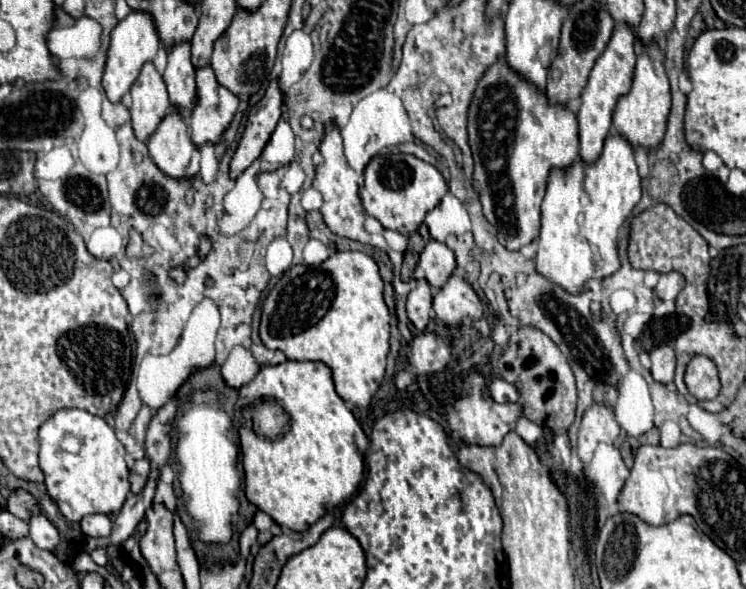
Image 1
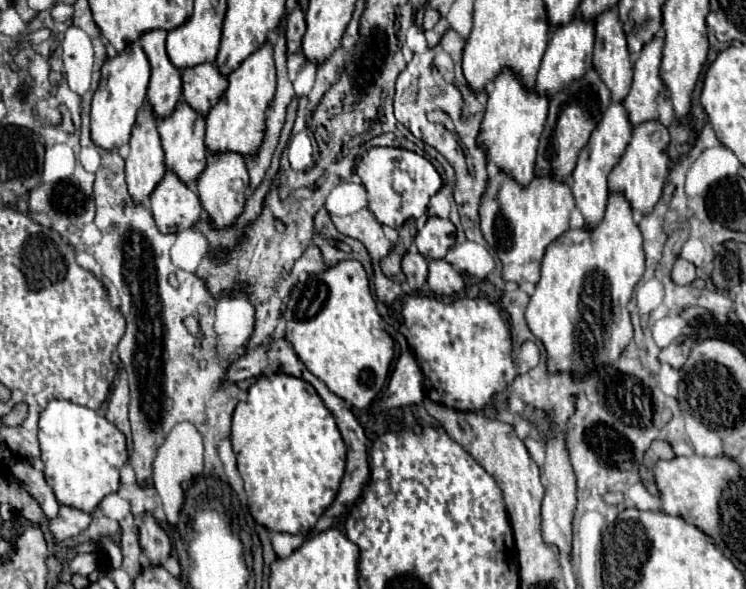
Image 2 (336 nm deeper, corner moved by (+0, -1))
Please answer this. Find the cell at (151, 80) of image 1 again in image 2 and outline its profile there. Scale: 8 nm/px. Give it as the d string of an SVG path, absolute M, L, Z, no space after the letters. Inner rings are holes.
M151 110L147 112L139 112L133 134L131 134L131 142L129 142L129 156L125 162L125 180L127 180L127 188L129 188L129 196L135 204L143 204L151 192L157 188L157 184L163 180L165 176L165 162L163 162L163 148L161 148L161 138L157 132L157 120L153 116Z

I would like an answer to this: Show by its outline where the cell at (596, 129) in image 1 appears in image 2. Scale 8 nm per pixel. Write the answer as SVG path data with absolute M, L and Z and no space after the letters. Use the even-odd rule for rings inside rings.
M611 104L605 110L603 120L599 122L595 132L591 134L589 144L579 154L577 166L575 166L575 170L571 174L571 182L569 182L569 186L573 190L575 204L585 218L585 224L583 224L585 230L595 230L595 226L603 220L603 214L607 208L607 198L609 198L607 174L615 168L615 162L619 162L619 158L623 156L623 150L627 148L629 140L631 140L631 122L625 114L625 108L623 108L623 104Z

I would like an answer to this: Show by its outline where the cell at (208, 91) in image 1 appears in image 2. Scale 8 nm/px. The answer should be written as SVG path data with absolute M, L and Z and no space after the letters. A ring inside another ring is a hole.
M209 154L207 168L197 180L197 194L201 198L203 210L209 214L209 220L215 228L229 228L237 222L245 206L245 188L249 186L249 176L245 168L245 160L239 154Z

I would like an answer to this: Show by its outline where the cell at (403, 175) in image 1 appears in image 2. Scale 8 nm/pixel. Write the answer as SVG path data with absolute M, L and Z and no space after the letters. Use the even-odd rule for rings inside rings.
M371 148L361 156L355 172L367 188L371 212L381 224L391 228L401 228L405 220L423 216L431 196L443 186L439 172L429 160L403 148Z

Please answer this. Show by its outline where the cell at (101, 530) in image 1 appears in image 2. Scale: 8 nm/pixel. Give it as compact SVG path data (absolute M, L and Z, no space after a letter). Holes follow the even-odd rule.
M61 504L57 516L49 518L49 532L57 542L63 542L83 532L89 526L89 522L91 522L91 516L87 512Z

